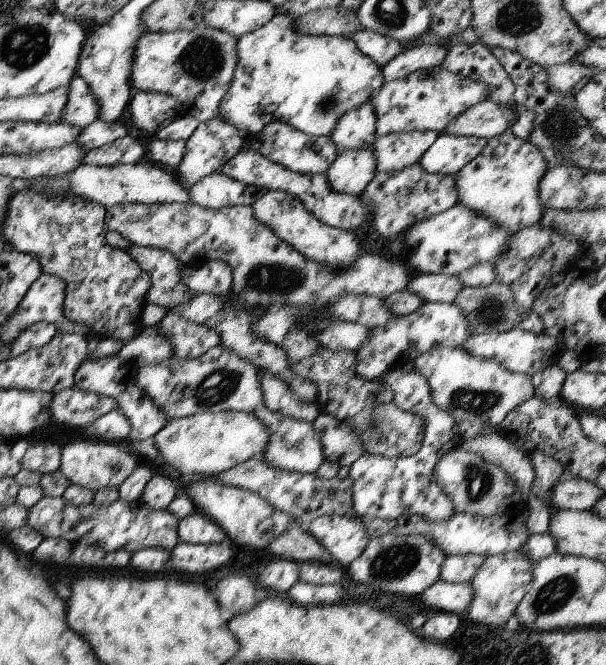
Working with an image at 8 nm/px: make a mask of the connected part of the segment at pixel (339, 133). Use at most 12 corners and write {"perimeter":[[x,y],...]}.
{"perimeter":[[371,103],[347,110],[330,139],[339,153],[371,147],[377,137]]}

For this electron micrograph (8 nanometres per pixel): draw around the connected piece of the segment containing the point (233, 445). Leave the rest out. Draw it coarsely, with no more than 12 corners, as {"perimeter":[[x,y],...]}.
{"perimeter":[[251,413],[170,420],[151,439],[157,463],[219,474],[260,456]]}

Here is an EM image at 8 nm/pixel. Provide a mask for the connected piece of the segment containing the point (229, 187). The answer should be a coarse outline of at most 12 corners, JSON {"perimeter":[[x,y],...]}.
{"perimeter":[[213,172],[188,189],[201,208],[252,206],[266,190]]}

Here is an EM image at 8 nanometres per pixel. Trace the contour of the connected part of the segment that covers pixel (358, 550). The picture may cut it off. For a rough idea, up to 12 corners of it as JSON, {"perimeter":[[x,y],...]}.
{"perimeter":[[354,514],[315,517],[305,529],[342,569],[365,550]]}

